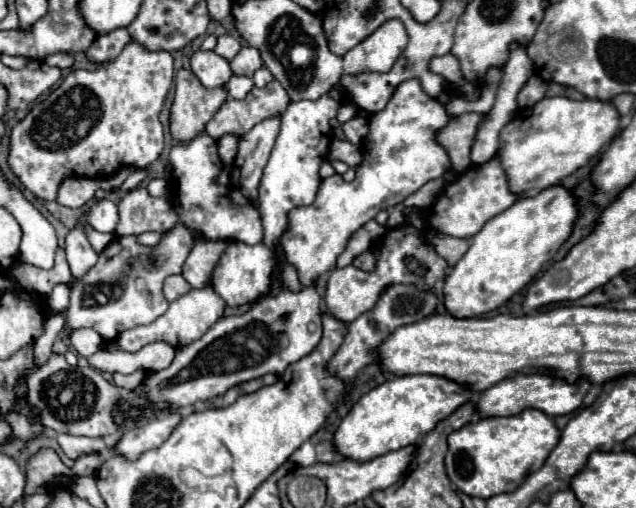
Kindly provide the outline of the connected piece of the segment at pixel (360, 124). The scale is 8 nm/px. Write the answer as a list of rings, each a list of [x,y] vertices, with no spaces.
[[[354,116],[352,120],[342,124],[342,130],[344,130],[348,142],[360,144],[366,138],[366,132],[368,132],[368,120],[364,116]]]

